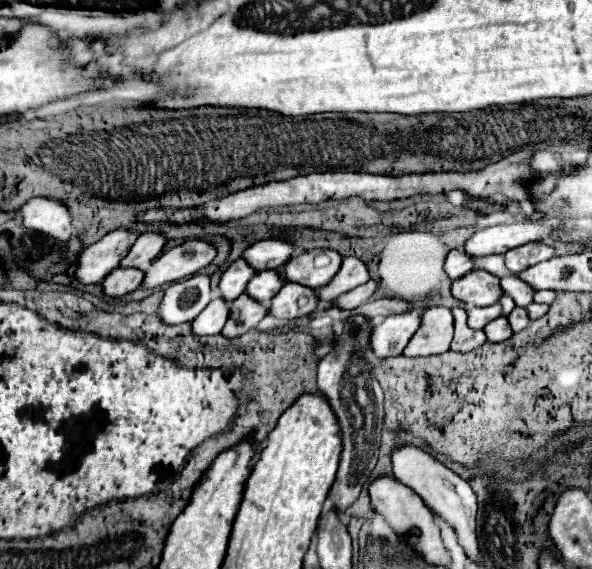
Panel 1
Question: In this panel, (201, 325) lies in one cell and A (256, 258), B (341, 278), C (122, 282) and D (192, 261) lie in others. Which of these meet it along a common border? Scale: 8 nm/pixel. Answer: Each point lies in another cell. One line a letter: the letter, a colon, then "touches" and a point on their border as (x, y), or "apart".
A: apart
B: apart
C: apart
D: apart

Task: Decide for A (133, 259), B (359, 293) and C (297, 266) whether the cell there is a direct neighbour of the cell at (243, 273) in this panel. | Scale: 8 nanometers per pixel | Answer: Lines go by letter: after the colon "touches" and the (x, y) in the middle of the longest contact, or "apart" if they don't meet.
A: apart
B: apart
C: apart

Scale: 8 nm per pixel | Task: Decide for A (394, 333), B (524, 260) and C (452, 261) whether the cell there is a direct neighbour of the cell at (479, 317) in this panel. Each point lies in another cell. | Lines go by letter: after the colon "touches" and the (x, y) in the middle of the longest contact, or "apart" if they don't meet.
A: apart
B: apart
C: apart

